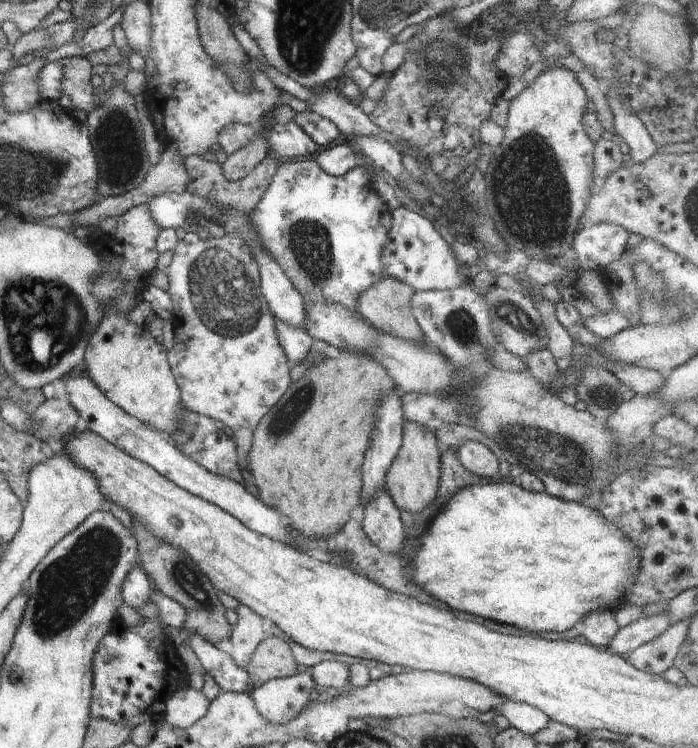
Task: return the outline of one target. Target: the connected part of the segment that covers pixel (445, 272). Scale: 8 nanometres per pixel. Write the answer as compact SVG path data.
M406 200L392 211L392 225L382 252L383 274L400 280L416 291L454 289L469 282L467 271L458 265L456 256L432 223L408 210Z

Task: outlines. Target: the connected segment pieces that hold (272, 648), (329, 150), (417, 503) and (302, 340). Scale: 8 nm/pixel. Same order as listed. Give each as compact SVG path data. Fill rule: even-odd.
M270 635L258 641L257 648L245 670L253 685L261 686L271 679L293 676L300 669L290 646L284 640Z
M351 141L321 148L313 158L318 167L331 176L343 176L356 167L356 156L352 151Z
M406 421L403 428L403 444L386 474L384 491L390 494L390 498L394 500L400 511L408 511L416 515L434 500L440 476L441 454L435 432Z
M281 321L275 322L277 338L290 366L301 364L314 343L305 329L298 329Z

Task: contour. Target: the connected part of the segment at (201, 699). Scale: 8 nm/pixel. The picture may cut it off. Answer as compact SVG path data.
M192 687L178 690L165 705L163 724L167 723L174 730L184 731L207 714L209 705L210 701L202 691L197 692Z

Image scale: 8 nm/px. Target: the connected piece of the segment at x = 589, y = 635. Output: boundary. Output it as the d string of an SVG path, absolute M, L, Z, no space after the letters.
M619 606L614 609L604 609L589 613L582 621L584 622L584 629L582 630L582 641L594 647L610 648L614 636L618 633L619 627L615 620L616 611Z

